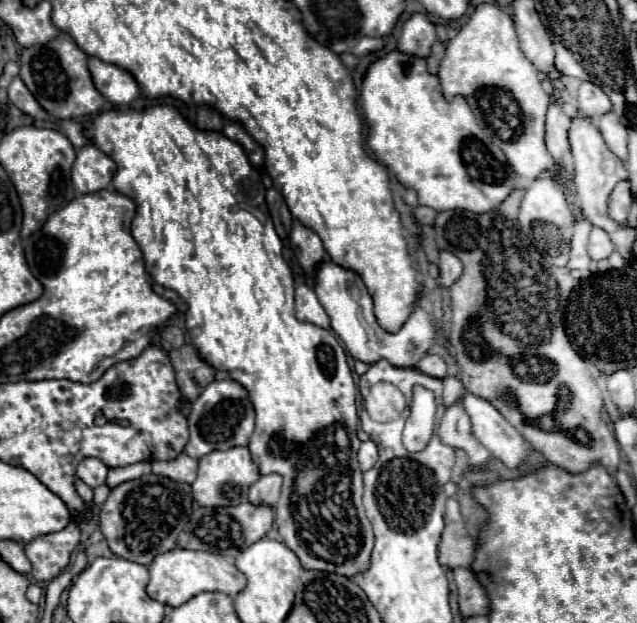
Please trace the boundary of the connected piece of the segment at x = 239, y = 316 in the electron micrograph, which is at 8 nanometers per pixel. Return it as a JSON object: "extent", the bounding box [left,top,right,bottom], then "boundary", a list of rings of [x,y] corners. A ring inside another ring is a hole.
{"extent":[85,105,373,577],"boundary":[[[153,105],[153,107],[145,107],[141,111],[131,109],[131,107],[123,107],[123,109],[107,109],[101,111],[91,125],[87,125],[85,129],[85,137],[89,141],[93,141],[97,147],[101,147],[101,151],[105,151],[105,155],[109,155],[115,163],[117,163],[117,175],[113,177],[113,187],[115,191],[131,197],[137,203],[137,215],[133,221],[133,237],[137,241],[137,245],[143,251],[145,257],[145,265],[149,275],[155,279],[155,283],[163,285],[165,289],[175,289],[187,303],[189,303],[189,311],[187,311],[187,329],[191,335],[193,345],[199,349],[199,355],[213,365],[215,369],[221,371],[229,371],[231,377],[235,381],[239,381],[247,391],[249,397],[253,401],[255,407],[255,431],[251,435],[249,441],[249,451],[253,455],[253,459],[259,463],[261,473],[279,473],[283,475],[283,497],[279,499],[279,503],[275,505],[275,523],[279,529],[279,535],[283,539],[283,543],[301,559],[305,569],[319,569],[319,571],[329,571],[329,573],[339,573],[345,577],[353,577],[355,573],[367,569],[369,565],[369,555],[373,549],[373,529],[369,519],[365,517],[365,509],[361,505],[361,495],[363,495],[363,479],[361,479],[361,469],[357,463],[357,449],[361,445],[361,441],[357,439],[357,409],[355,409],[355,381],[347,363],[347,355],[345,349],[339,345],[339,341],[335,339],[335,335],[331,331],[325,331],[313,323],[303,323],[295,317],[293,311],[293,293],[295,293],[295,283],[293,283],[293,275],[287,263],[283,263],[283,255],[281,255],[281,239],[275,233],[271,215],[267,211],[267,203],[265,203],[265,187],[261,183],[261,177],[257,173],[257,169],[249,163],[245,151],[241,151],[241,147],[237,147],[237,143],[233,143],[231,139],[225,139],[225,135],[221,135],[219,131],[203,131],[197,129],[193,123],[189,123],[189,119],[179,113],[179,109],[171,107],[171,105]],[[337,427],[343,427],[349,431],[349,449],[339,451],[341,447],[337,445]]]}

